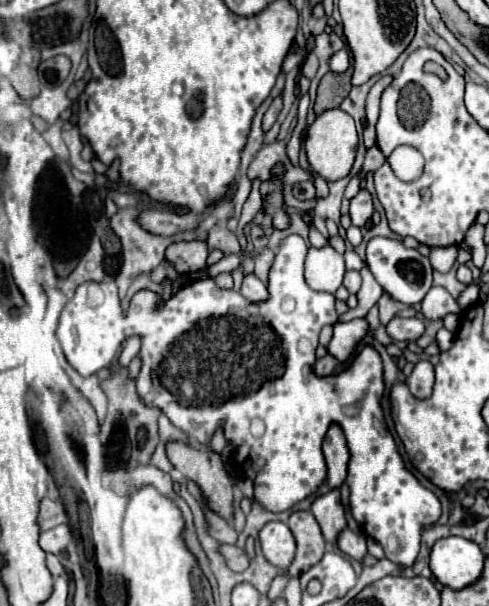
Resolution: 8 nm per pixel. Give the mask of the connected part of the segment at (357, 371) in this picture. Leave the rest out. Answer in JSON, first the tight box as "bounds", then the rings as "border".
{"bounds":[57,234,441,566],"border":[[[291,234],[287,236],[279,248],[277,248],[277,254],[273,258],[273,264],[269,268],[269,278],[271,278],[271,284],[267,284],[267,290],[271,290],[271,298],[269,300],[263,300],[263,302],[249,302],[247,298],[243,298],[241,294],[233,292],[233,290],[221,290],[213,278],[205,278],[205,280],[193,280],[191,284],[185,284],[177,294],[173,294],[169,300],[163,300],[161,294],[157,292],[151,292],[151,290],[139,290],[137,292],[137,302],[133,300],[127,308],[127,312],[119,306],[119,298],[117,298],[117,288],[113,284],[107,284],[107,282],[85,282],[77,288],[75,292],[75,298],[67,302],[67,306],[63,308],[61,312],[61,318],[59,318],[59,328],[57,328],[57,338],[63,346],[63,352],[65,352],[65,358],[67,362],[81,374],[81,376],[91,376],[95,372],[99,372],[101,368],[105,368],[109,362],[113,362],[119,346],[129,338],[129,336],[139,336],[141,338],[141,350],[139,350],[139,358],[141,358],[141,372],[145,374],[145,378],[137,378],[135,382],[135,388],[137,388],[137,396],[139,400],[149,406],[149,408],[157,408],[161,410],[179,430],[183,430],[191,442],[195,444],[201,444],[201,446],[207,446],[211,436],[223,428],[223,434],[225,434],[225,440],[229,444],[233,444],[233,462],[237,464],[231,464],[235,474],[239,478],[249,478],[253,480],[253,492],[255,492],[255,500],[261,502],[267,510],[271,512],[285,512],[285,510],[291,510],[297,502],[309,498],[311,494],[315,494],[321,486],[321,464],[323,464],[323,452],[321,452],[321,442],[323,442],[323,434],[329,430],[331,424],[339,424],[343,428],[343,434],[347,438],[347,446],[351,454],[348,464],[348,474],[345,480],[350,490],[350,511],[357,524],[361,526],[361,530],[373,538],[375,542],[379,542],[385,550],[385,556],[395,562],[395,564],[405,564],[405,566],[413,566],[417,554],[419,554],[419,544],[421,544],[421,532],[423,528],[433,522],[439,520],[441,516],[441,502],[439,498],[427,490],[425,486],[419,484],[419,480],[407,470],[399,450],[397,450],[397,444],[395,444],[395,438],[393,434],[389,432],[387,424],[385,424],[385,416],[383,416],[383,408],[381,408],[381,398],[383,398],[383,392],[385,392],[385,382],[383,382],[383,362],[381,362],[381,356],[379,352],[373,348],[373,346],[367,346],[363,348],[363,352],[357,352],[355,354],[355,362],[351,362],[351,366],[347,366],[345,370],[341,370],[339,374],[331,374],[331,376],[317,376],[313,366],[315,366],[315,350],[317,350],[317,338],[319,338],[319,332],[325,324],[333,324],[337,320],[337,312],[335,312],[335,296],[333,294],[327,294],[327,292],[315,292],[307,286],[305,278],[303,278],[303,264],[305,264],[305,256],[307,256],[307,244],[301,236],[297,234]]]}

